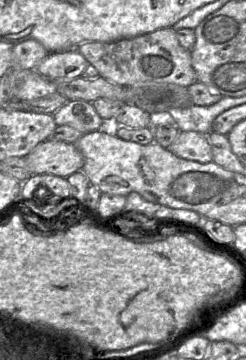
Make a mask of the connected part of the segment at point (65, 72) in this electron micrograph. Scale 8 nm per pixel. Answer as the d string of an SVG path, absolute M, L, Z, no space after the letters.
M77 50L51 52L35 68L45 79L75 79L81 76L89 62Z

